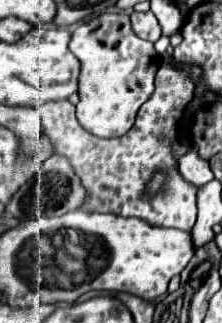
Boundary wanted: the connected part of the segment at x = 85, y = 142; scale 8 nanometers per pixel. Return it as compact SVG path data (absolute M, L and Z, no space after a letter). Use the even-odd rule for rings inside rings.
M161 63L151 99L141 105L133 127L117 139L99 139L87 133L75 117L75 105L69 101L51 101L39 107L39 117L43 119L45 133L53 145L53 155L63 155L71 167L75 167L85 189L85 201L79 209L137 217L153 227L191 231L197 217L197 189L181 177L177 159L173 157L173 141L179 135L179 121L185 107L193 99L193 89L195 83L191 83L191 75L187 75L187 71L175 71L171 63ZM157 171L165 173L167 183L161 191L149 193L147 185Z

